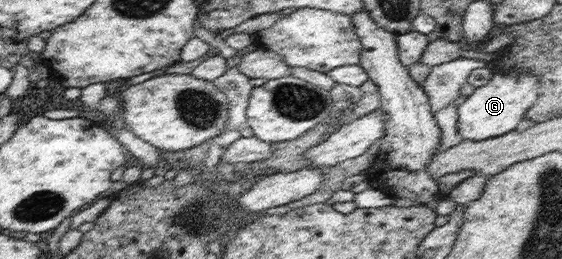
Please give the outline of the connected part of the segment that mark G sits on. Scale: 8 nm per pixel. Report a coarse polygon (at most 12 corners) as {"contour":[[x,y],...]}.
{"contour":[[496,71],[458,108],[460,137],[516,129],[537,101],[534,73]]}

